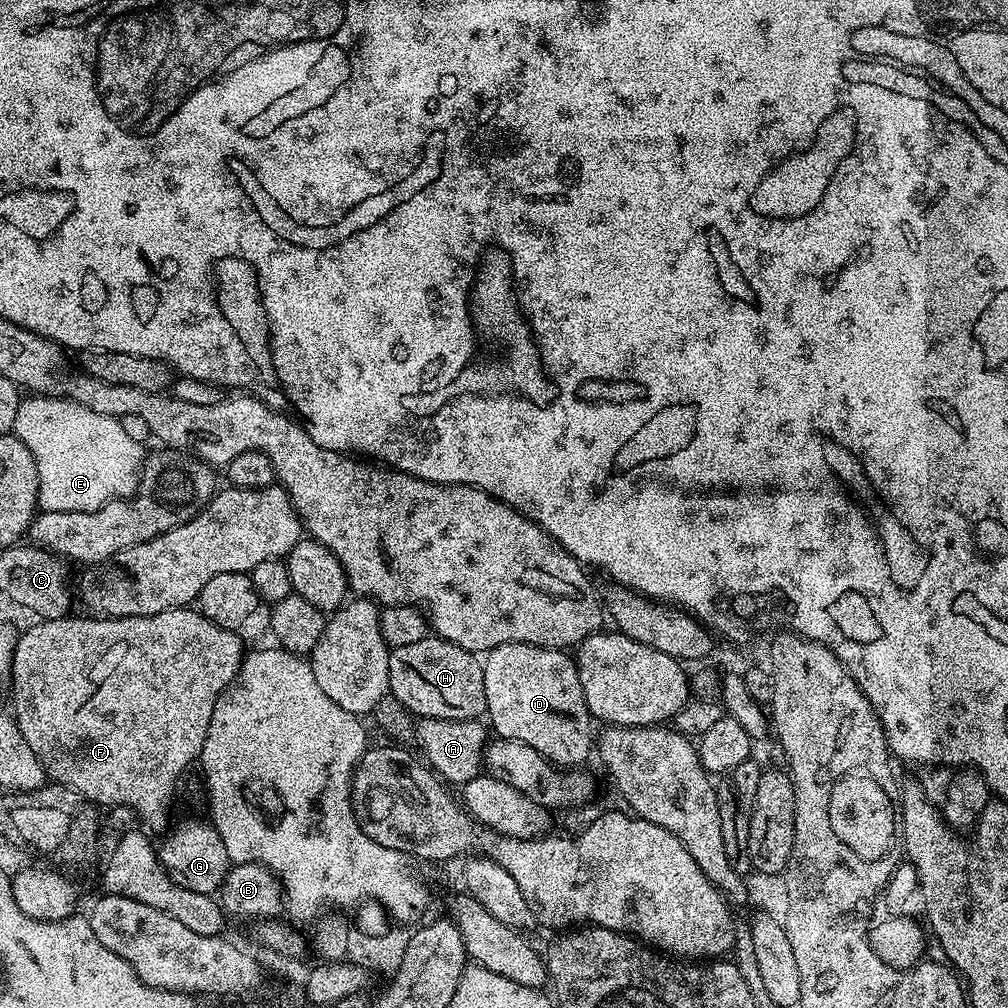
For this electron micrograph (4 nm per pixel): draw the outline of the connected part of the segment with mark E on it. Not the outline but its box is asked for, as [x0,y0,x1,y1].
[12,394,145,512]

